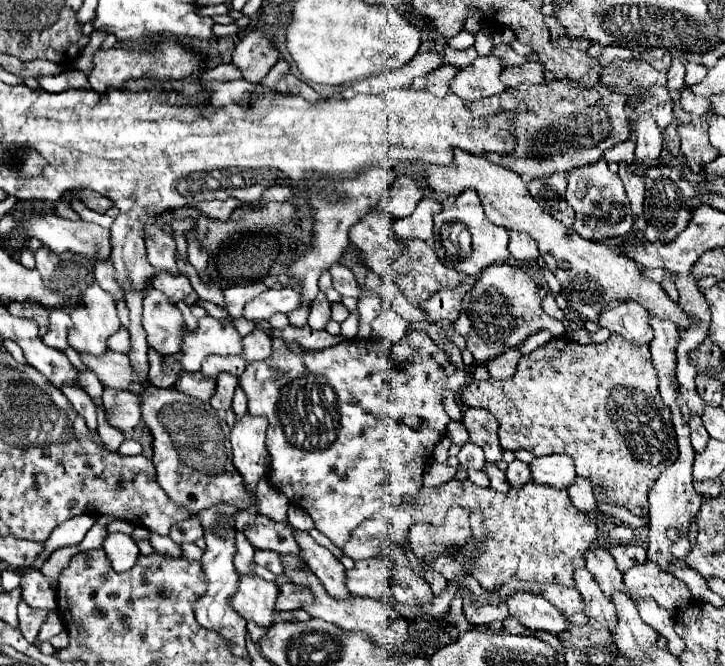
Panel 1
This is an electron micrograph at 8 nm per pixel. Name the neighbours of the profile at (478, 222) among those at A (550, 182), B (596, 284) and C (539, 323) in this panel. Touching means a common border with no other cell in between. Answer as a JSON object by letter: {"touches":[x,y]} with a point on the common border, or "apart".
{"A":"apart","B":{"touches":[482,207]},"C":{"touches":[492,264]}}

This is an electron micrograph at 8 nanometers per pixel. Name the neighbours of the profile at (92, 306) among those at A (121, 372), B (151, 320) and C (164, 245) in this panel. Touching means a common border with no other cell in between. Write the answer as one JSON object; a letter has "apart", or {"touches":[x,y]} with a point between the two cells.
{"A":{"touches":[93,355]},"B":"apart","C":"apart"}

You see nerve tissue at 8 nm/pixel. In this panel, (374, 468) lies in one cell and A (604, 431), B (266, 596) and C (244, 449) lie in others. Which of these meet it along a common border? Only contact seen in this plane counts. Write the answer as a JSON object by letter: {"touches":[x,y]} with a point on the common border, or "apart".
{"A":{"touches":[464,386]},"B":"apart","C":{"touches":[265,439]}}

